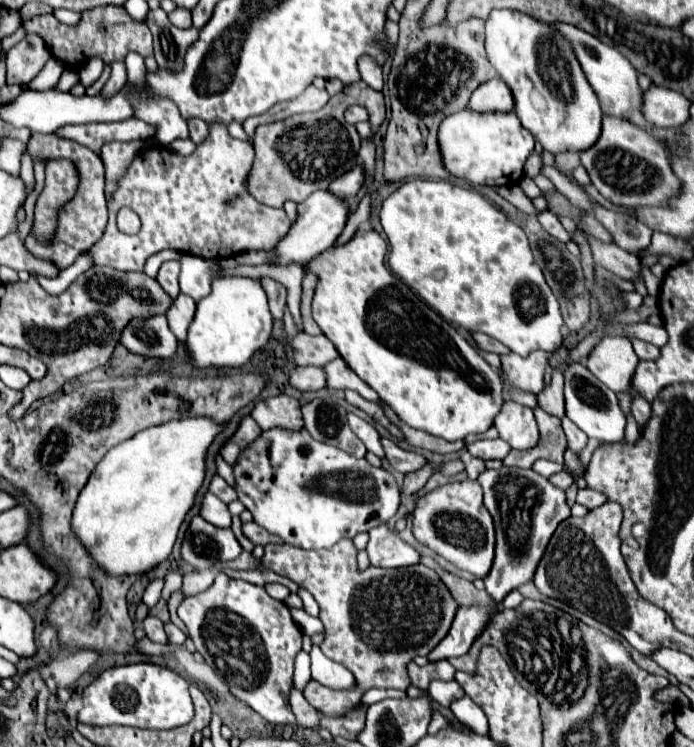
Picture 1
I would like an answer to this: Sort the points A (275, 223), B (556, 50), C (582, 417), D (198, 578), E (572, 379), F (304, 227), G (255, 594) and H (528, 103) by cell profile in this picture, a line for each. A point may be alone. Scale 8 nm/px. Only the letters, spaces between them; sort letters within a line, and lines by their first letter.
A
B H
C E
D
F
G

